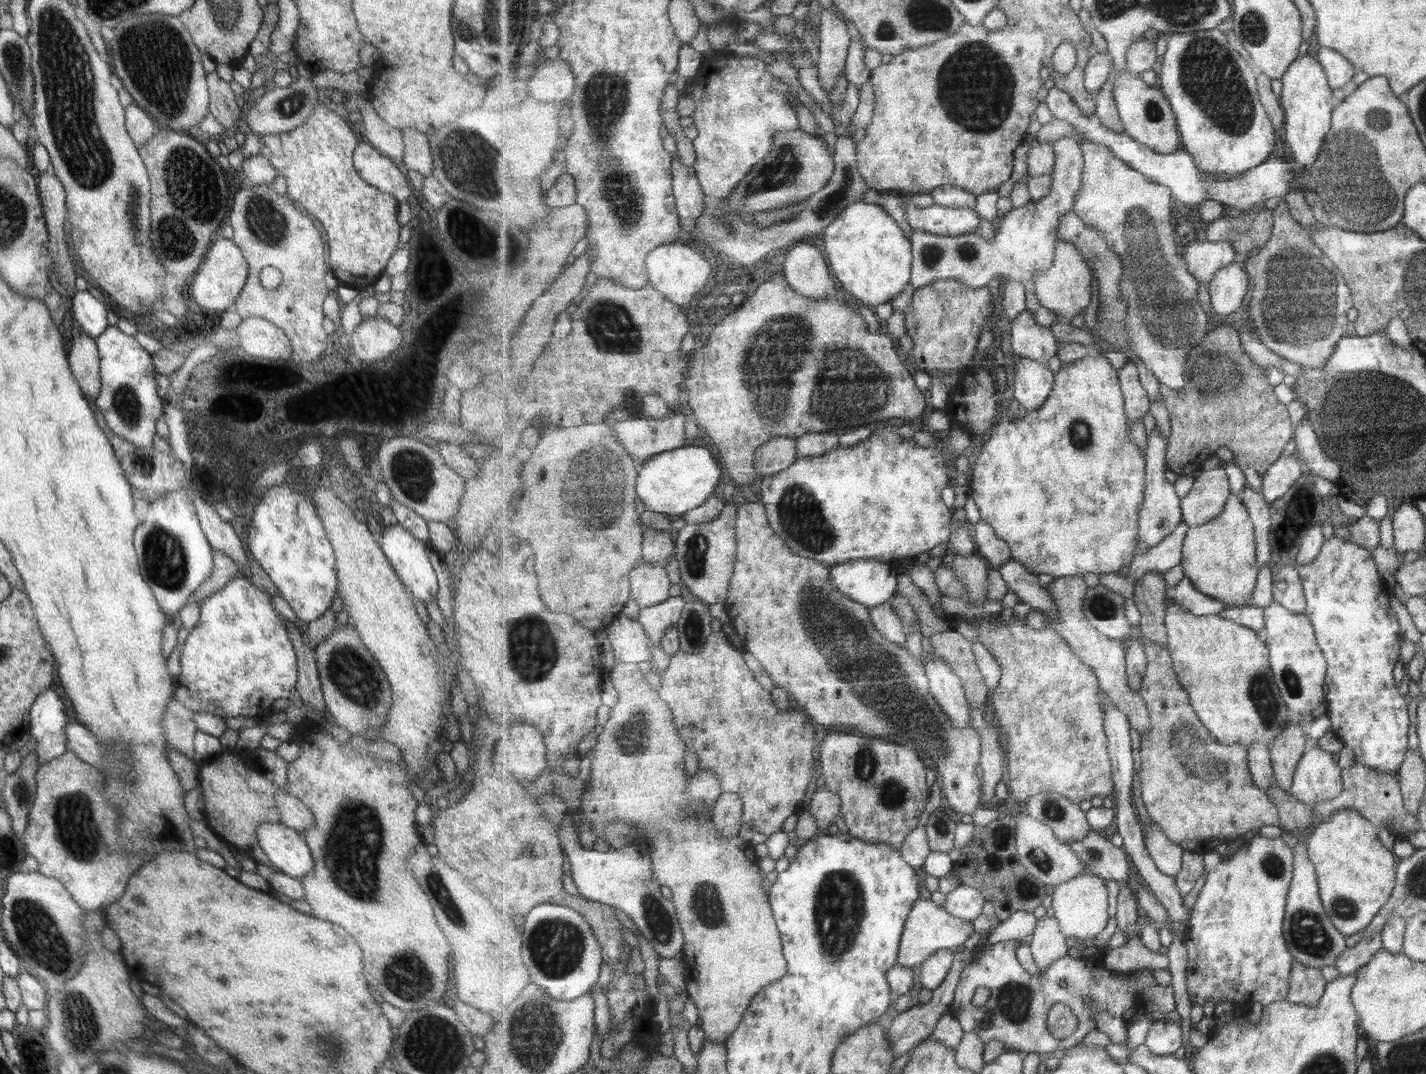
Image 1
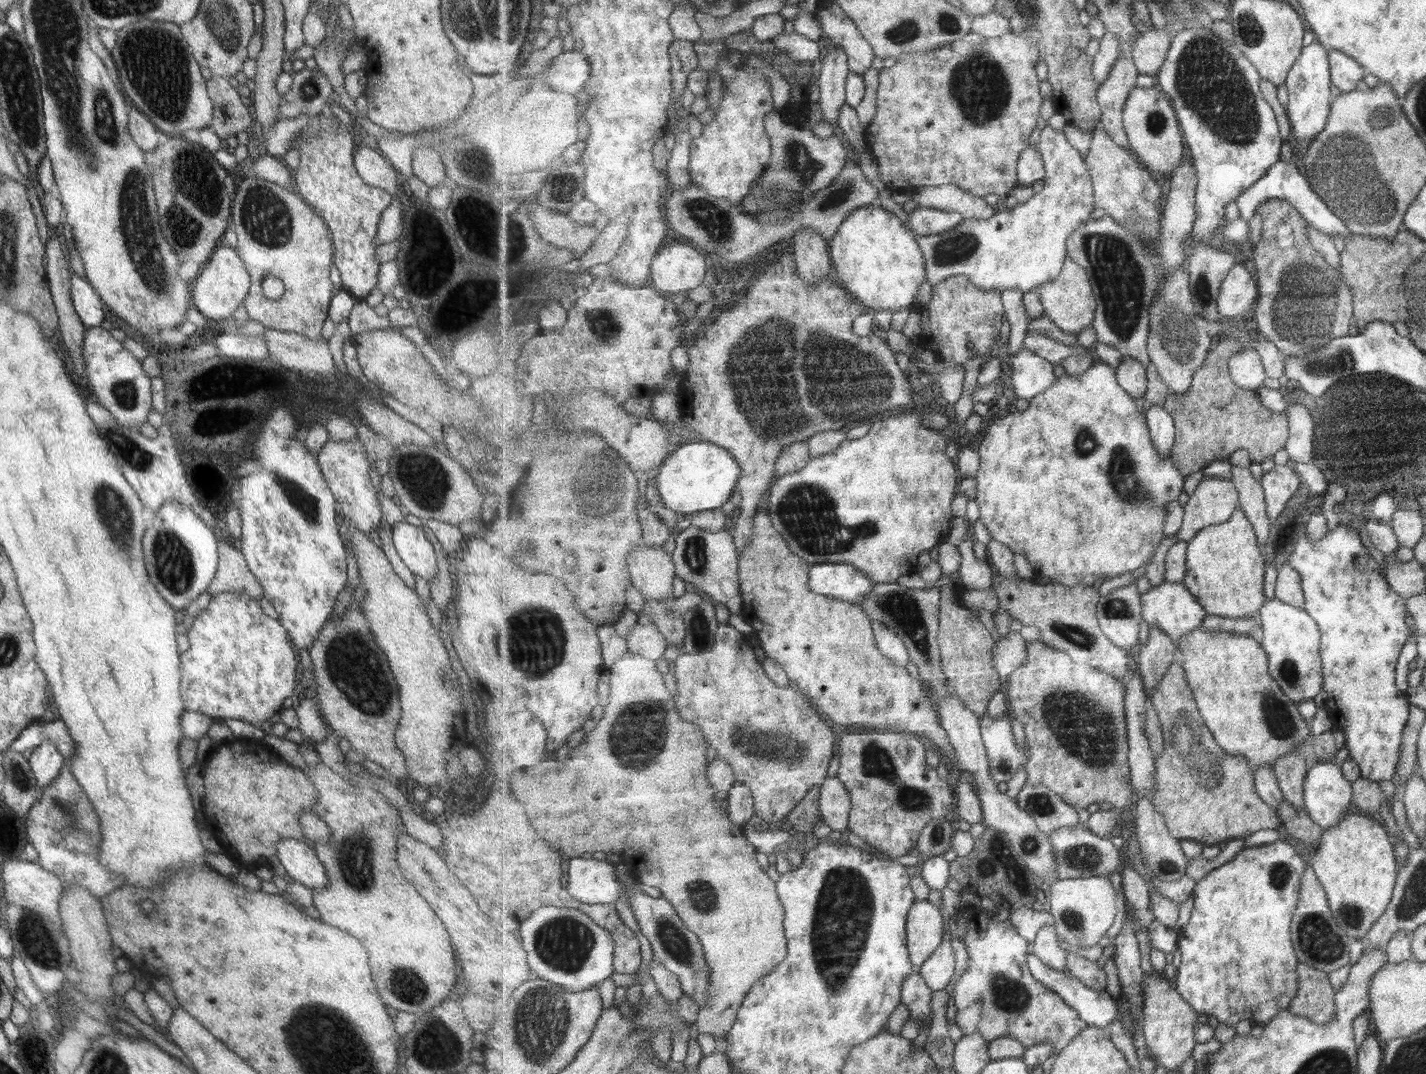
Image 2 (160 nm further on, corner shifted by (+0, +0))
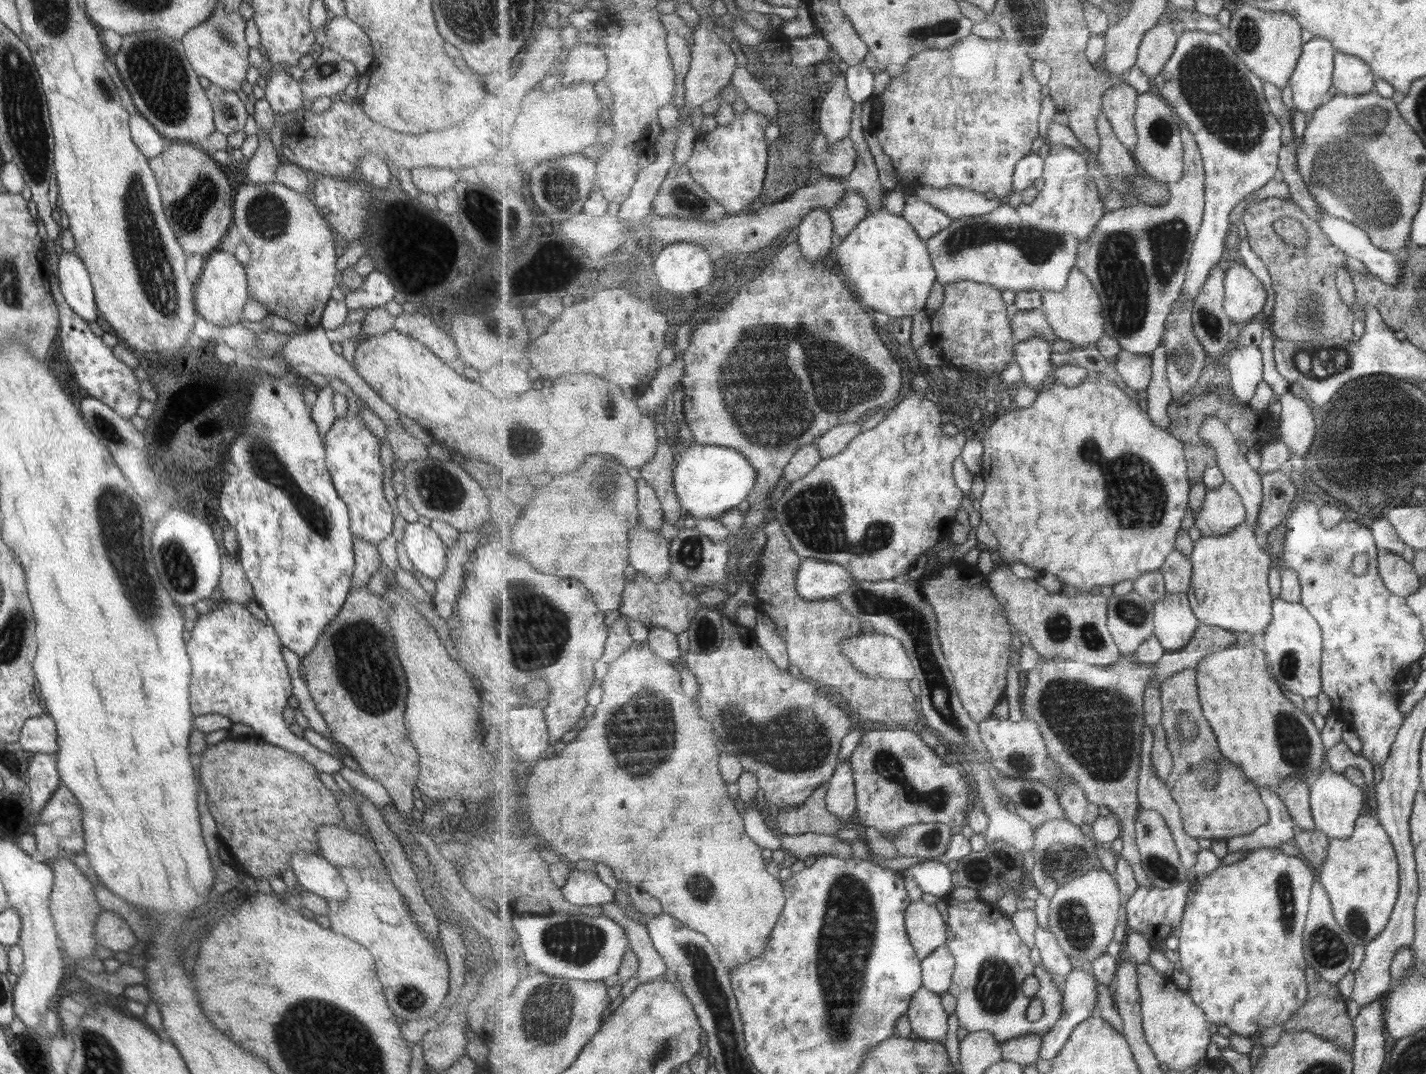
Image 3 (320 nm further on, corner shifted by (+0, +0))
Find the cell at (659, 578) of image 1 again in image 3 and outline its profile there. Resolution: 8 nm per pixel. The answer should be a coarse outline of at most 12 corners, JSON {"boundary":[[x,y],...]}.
{"boundary":[[639,521],[630,565],[661,584],[672,577],[670,541]]}

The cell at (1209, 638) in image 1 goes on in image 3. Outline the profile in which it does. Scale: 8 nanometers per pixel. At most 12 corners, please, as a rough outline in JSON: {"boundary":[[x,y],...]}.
{"boundary":[[1242,642],[1196,668],[1221,752],[1260,789],[1311,786],[1316,725]]}

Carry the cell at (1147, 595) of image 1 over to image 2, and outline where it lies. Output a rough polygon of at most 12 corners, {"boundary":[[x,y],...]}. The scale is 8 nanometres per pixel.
{"boundary":[[1151,624],[1138,658],[1148,695],[1168,673],[1178,647]]}

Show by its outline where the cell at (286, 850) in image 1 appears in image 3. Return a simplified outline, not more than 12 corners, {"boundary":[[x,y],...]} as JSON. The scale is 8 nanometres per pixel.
{"boundary":[[300,851],[290,868],[300,889],[344,900],[347,886],[323,857]]}

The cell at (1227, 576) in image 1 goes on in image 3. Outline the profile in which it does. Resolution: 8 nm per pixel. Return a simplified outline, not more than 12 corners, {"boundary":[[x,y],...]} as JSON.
{"boundary":[[1245,522],[1193,551],[1203,624],[1265,634],[1271,552]]}

